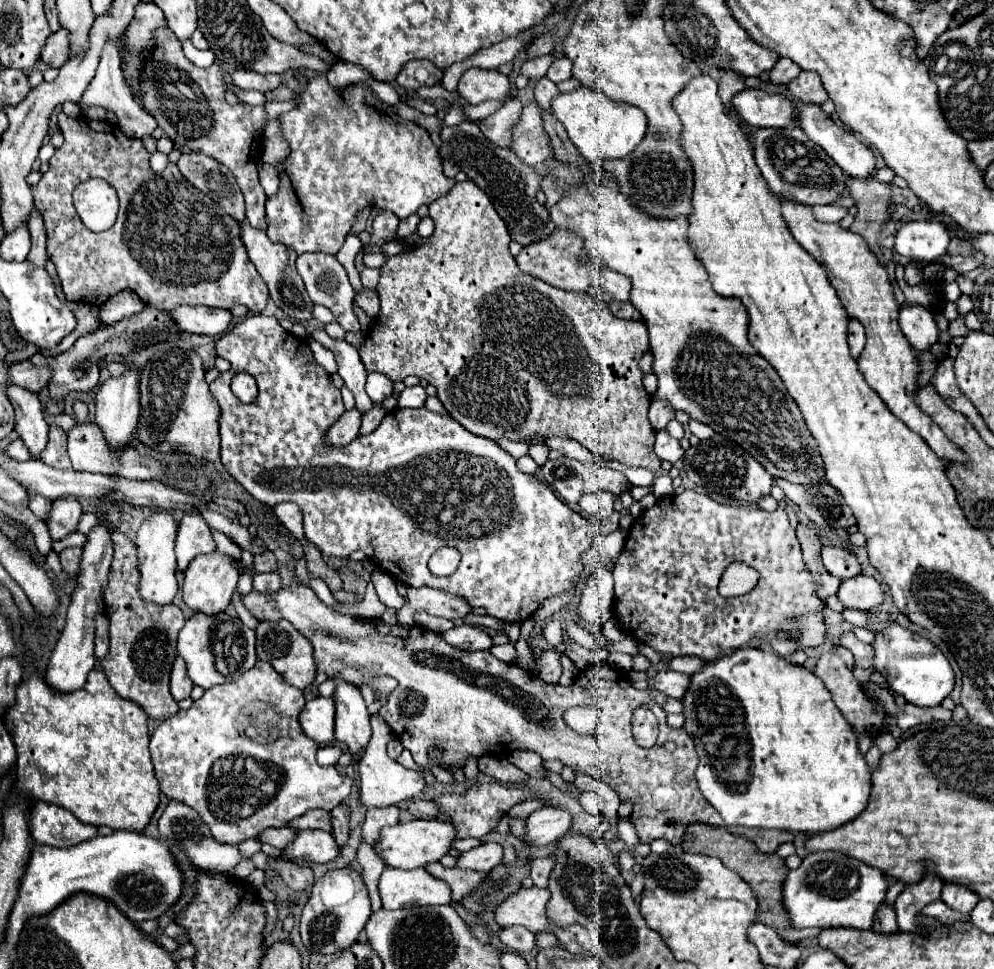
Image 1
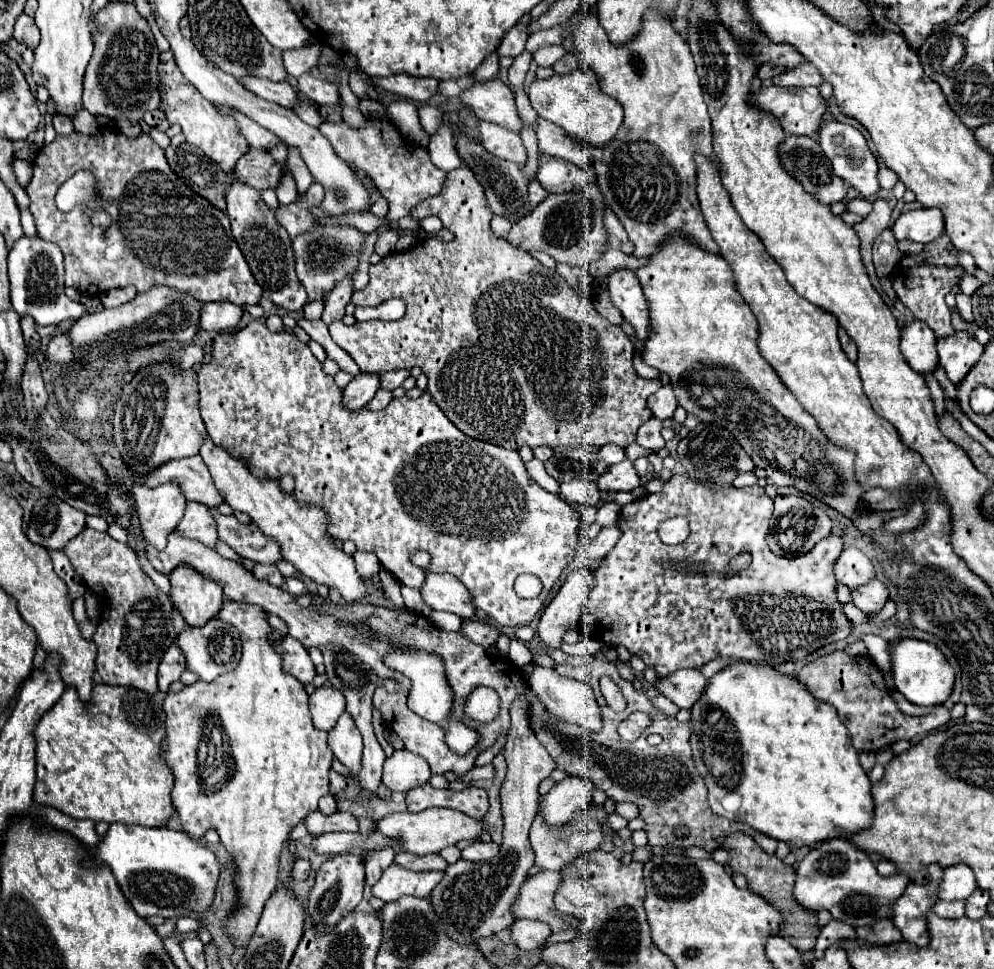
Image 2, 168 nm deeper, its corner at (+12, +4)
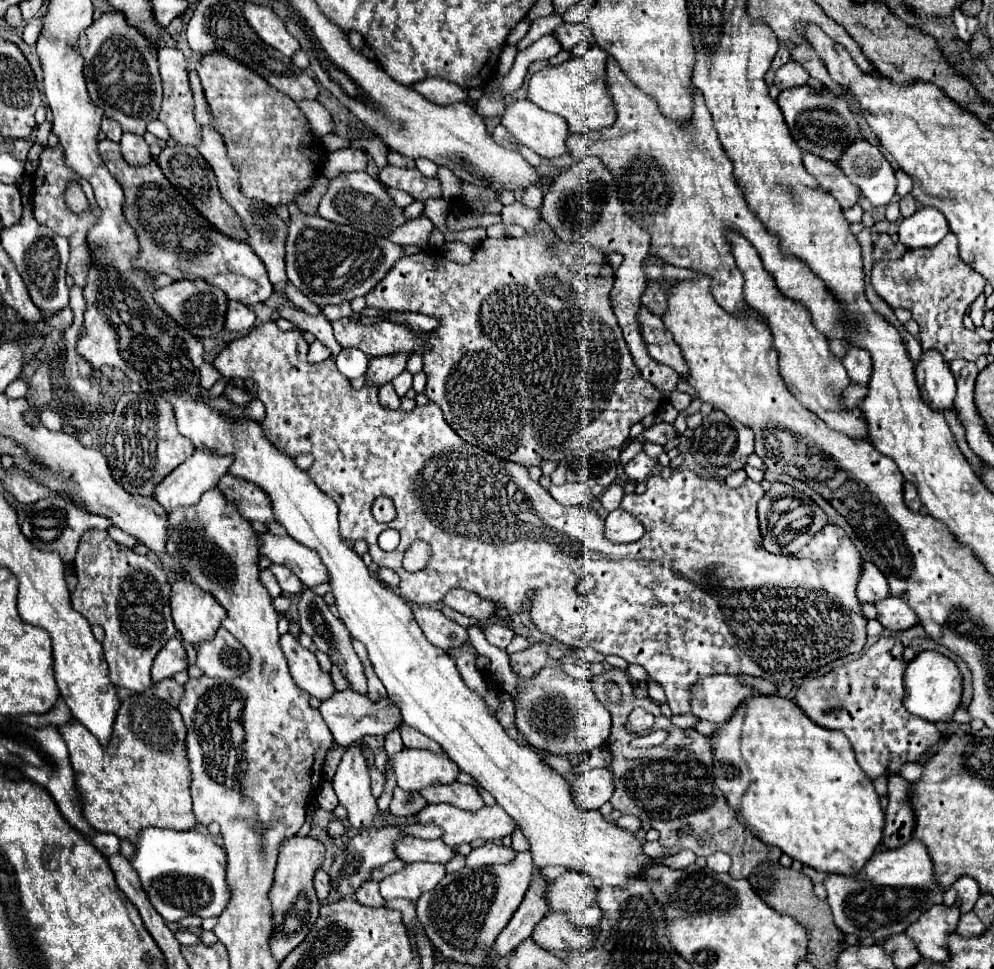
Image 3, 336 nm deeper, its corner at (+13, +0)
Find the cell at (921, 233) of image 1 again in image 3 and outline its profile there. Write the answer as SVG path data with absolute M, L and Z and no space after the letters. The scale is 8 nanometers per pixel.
M920 208L900 222L900 242L906 248L936 246L948 234L948 222L936 208Z

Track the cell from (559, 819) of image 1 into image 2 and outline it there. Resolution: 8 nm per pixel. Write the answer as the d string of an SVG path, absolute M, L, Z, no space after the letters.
M569 776L541 798L541 812L547 824L563 826L593 806L595 784L589 778Z

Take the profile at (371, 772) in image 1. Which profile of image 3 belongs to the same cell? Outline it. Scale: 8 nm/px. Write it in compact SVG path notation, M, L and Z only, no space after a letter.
M404 748L386 762L386 772L396 776L396 786L412 792L432 784L452 784L460 770L446 754Z

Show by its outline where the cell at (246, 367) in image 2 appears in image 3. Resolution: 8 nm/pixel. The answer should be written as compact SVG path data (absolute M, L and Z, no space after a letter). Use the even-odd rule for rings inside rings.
M266 322L260 324L256 328L252 328L244 338L232 340L214 360L214 370L222 376L222 380L230 380L230 378L238 378L238 380L254 380L258 386L258 398L262 400L264 408L266 408L266 418L260 420L260 428L264 432L264 436L286 456L296 458L300 454L312 454L314 456L314 464L306 470L308 476L312 478L312 482L324 492L328 494L340 508L338 512L338 520L340 520L340 536L344 540L356 542L356 540L366 540L368 544L368 552L372 556L372 560L378 566L384 568L392 568L400 578L400 596L410 602L410 604L418 604L418 606L430 606L440 602L440 598L444 596L444 592L448 592L450 588L464 588L470 590L474 594L478 594L480 598L492 602L496 608L502 608L508 612L508 616L520 614L522 608L530 602L530 594L534 592L532 598L532 620L534 624L548 636L552 636L558 642L568 644L570 648L594 648L602 654L614 654L624 658L626 662L634 662L640 664L642 668L646 668L648 676L654 678L666 692L666 700L672 708L672 714L688 714L688 702L690 702L690 686L700 678L700 676L710 676L710 674L750 674L750 676L760 676L770 680L772 684L778 684L786 678L802 678L804 674L836 660L836 658L844 658L848 654L858 654L864 648L866 642L866 618L860 612L860 602L856 598L856 576L860 572L860 552L856 550L856 546L850 542L850 538L846 536L846 532L840 526L828 524L826 528L822 528L812 540L810 544L800 550L794 556L776 556L770 554L762 548L760 544L760 530L758 530L758 516L756 516L756 504L762 500L764 490L760 484L752 482L750 478L740 486L740 488L728 488L722 482L716 480L700 480L694 472L690 470L676 470L672 472L670 480L662 480L658 474L652 474L646 480L646 492L644 494L626 494L622 498L620 508L624 508L624 512L632 514L634 518L638 518L644 528L646 534L632 542L632 544L608 544L602 534L604 534L604 522L598 518L598 514L594 510L590 510L588 506L562 506L560 502L556 502L548 490L544 490L536 480L532 480L528 476L528 470L522 468L522 464L516 462L508 462L502 460L494 454L488 454L484 450L480 450L478 446L472 446L468 442L464 442L444 420L442 410L434 404L428 402L424 406L416 406L410 412L404 410L386 410L380 406L378 402L378 390L376 388L360 388L354 390L348 382L346 376L342 376L334 364L332 358L320 362L320 364L310 364L306 360L308 354L308 344L304 342L302 334L298 330L290 330L290 332L282 332L274 322ZM378 496L388 496L394 500L396 504L396 518L390 524L378 524L370 512L372 502ZM386 528L394 528L400 532L400 544L394 552L384 554L384 550L378 548L378 536L382 530ZM414 540L426 540L432 546L432 560L430 566L422 572L410 574L402 568L402 558L404 552L408 550L408 546ZM574 576L592 576L594 578L594 588L590 594L580 596L576 594L574 588ZM552 578L550 584L538 588L540 582Z

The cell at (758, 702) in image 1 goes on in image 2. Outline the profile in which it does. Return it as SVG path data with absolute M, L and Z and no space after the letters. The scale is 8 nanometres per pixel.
M733 662L709 680L709 688L701 696L701 700L691 708L691 716L693 716L691 718L693 758L697 762L697 770L705 778L705 784L707 784L707 790L709 790L709 806L717 816L723 816L727 820L745 822L745 824L753 826L757 832L761 832L765 836L771 836L775 840L793 844L793 846L815 846L815 844L831 840L831 838L851 838L853 834L857 834L861 830L867 830L873 824L871 782L869 782L869 776L865 774L865 770L859 764L857 750L853 748L853 744L849 740L847 728L841 724L833 706L813 698L797 678L779 674L769 664L763 664L763 662L761 664L757 664L757 662L755 664Z

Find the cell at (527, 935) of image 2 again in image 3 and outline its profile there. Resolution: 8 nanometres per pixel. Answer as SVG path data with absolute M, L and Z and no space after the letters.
M564 914L560 916L544 916L534 932L532 932L532 940L544 948L544 950L552 950L552 952L562 952L562 950L584 950L592 946L594 934L584 934L580 928L572 926Z

